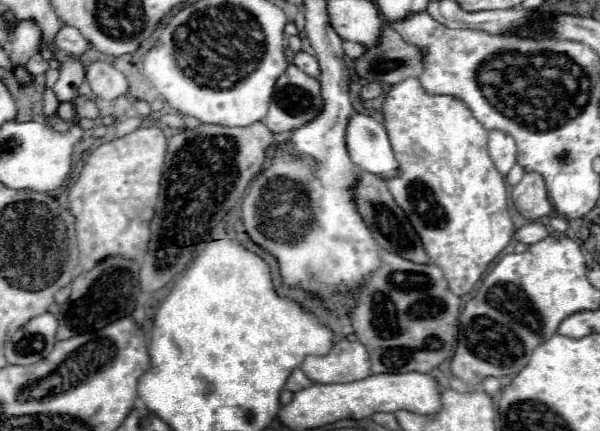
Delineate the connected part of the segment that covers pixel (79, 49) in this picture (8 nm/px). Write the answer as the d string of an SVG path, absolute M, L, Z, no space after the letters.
M65 24L55 36L55 46L65 54L79 58L89 48L89 42L79 34L79 30Z

